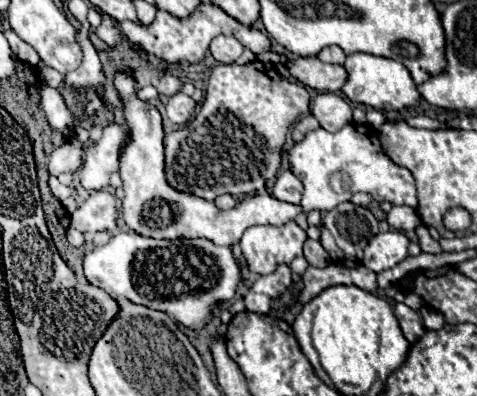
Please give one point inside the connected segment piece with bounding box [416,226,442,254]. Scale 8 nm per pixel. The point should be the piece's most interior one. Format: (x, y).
(427, 243)

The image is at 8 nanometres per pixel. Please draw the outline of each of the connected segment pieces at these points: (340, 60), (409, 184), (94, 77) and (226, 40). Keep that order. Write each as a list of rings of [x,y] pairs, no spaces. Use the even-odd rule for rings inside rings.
[[[328,46],[328,48],[324,48],[324,50],[318,52],[318,58],[322,62],[328,62],[328,64],[344,64],[346,54],[338,46]]]
[[[346,124],[338,132],[326,132],[324,128],[312,130],[304,136],[304,140],[296,142],[288,152],[290,170],[296,178],[300,178],[304,186],[302,194],[303,211],[295,222],[307,230],[308,210],[330,212],[340,202],[346,202],[356,192],[368,192],[376,202],[390,200],[392,204],[406,204],[416,208],[416,186],[414,178],[406,168],[396,166],[382,150],[378,134],[368,130],[364,124]]]
[[[80,28],[78,34],[76,34],[76,40],[82,48],[82,64],[70,72],[70,76],[66,76],[66,86],[74,86],[74,88],[80,88],[80,86],[88,86],[88,88],[98,88],[102,86],[104,82],[104,74],[102,74],[102,64],[100,64],[100,58],[98,58],[98,52],[94,48],[94,44],[90,42],[88,38],[88,30]]]
[[[216,36],[210,44],[210,52],[220,64],[236,62],[240,58],[242,50],[244,50],[244,46],[234,36]]]

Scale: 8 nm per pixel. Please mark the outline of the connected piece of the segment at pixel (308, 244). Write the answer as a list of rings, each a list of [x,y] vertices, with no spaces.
[[[306,238],[306,242],[304,242],[304,258],[308,260],[308,264],[318,266],[318,268],[322,268],[330,262],[328,252],[322,248],[322,244],[318,240],[312,240],[312,238]]]

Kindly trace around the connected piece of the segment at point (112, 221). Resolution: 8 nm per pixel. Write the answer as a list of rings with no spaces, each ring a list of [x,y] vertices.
[[[95,191],[90,198],[72,214],[70,226],[80,232],[114,232],[118,210],[116,206],[108,201],[115,201],[115,197],[106,191]]]

